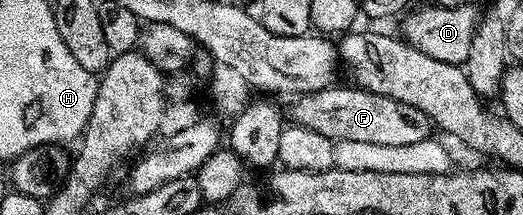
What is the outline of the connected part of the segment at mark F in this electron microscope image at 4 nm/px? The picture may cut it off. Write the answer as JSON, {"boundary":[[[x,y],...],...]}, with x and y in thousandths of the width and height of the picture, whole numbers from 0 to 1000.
{"boundary":[[[677,400],[629,409],[597,447],[576,451],[564,484],[564,572],[631,642],[641,670],[662,656],[761,688],[803,674],[830,623],[828,567],[807,512]]]}

